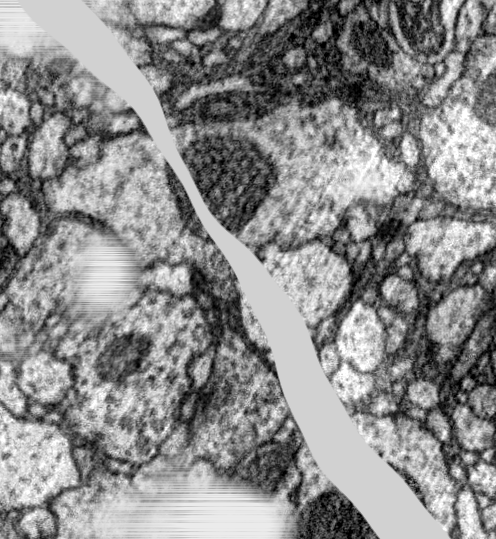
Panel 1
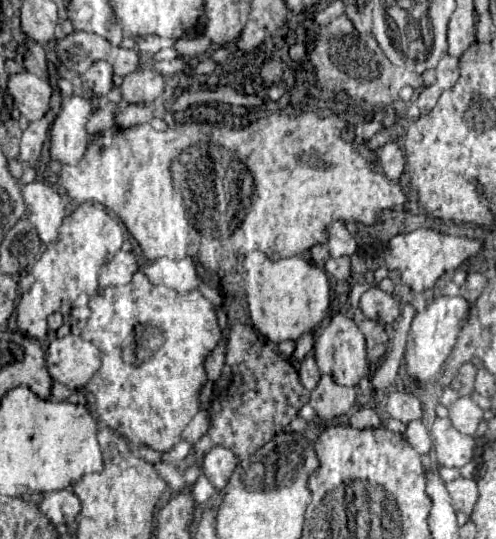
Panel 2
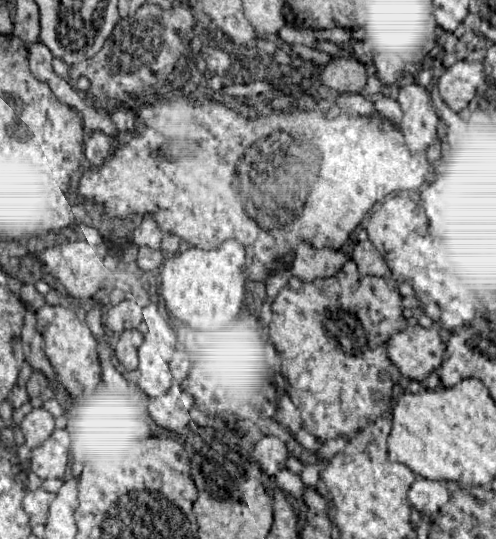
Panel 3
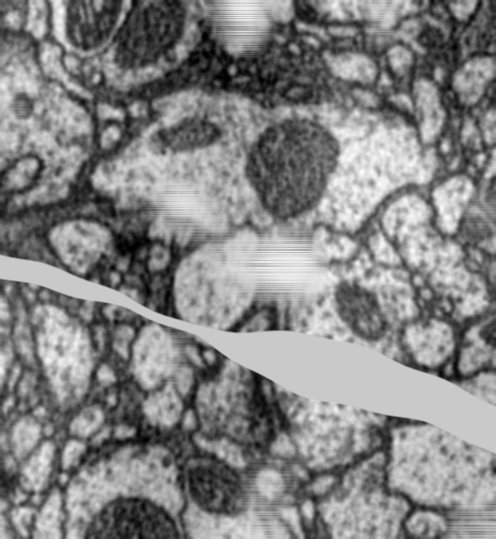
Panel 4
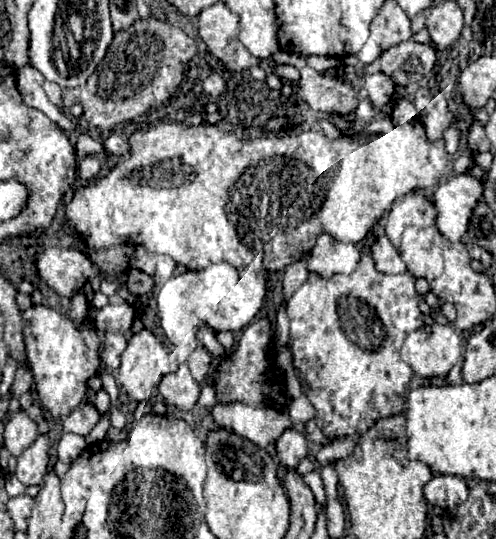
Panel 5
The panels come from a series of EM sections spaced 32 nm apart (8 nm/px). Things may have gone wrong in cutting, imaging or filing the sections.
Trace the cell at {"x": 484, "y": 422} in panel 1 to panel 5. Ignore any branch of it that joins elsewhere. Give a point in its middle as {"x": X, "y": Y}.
{"x": 32, "y": 466}

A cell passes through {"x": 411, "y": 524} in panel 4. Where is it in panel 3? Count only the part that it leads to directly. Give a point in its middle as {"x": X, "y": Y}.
{"x": 427, "y": 496}

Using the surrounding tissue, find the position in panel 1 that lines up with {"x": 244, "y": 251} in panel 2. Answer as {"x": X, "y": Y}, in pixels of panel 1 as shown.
{"x": 257, "y": 242}

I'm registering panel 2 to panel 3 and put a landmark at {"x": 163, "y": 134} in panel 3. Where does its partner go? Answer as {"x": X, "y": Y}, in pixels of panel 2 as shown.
{"x": 326, "y": 144}

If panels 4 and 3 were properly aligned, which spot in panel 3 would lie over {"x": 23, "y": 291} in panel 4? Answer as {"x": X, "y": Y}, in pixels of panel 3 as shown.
{"x": 32, "y": 292}

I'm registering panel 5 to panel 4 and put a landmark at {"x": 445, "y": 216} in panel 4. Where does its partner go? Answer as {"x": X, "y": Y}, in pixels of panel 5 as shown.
{"x": 452, "y": 217}

